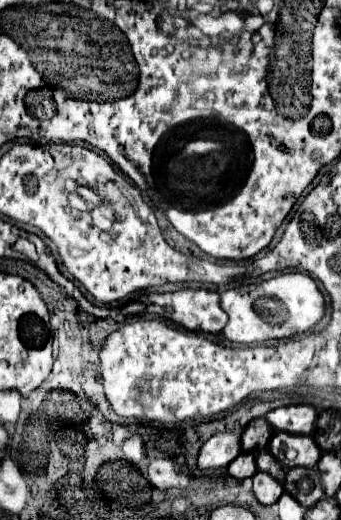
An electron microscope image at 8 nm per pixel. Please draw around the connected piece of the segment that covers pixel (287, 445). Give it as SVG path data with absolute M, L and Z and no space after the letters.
M277 431L271 441L269 441L269 451L285 469L291 467L315 467L321 449L317 447L315 439L311 435L293 435L293 433L283 433Z

